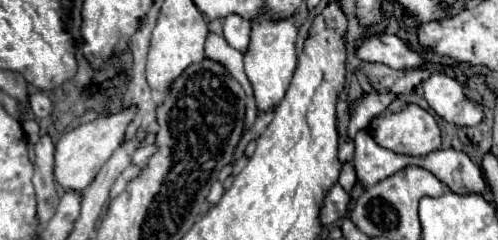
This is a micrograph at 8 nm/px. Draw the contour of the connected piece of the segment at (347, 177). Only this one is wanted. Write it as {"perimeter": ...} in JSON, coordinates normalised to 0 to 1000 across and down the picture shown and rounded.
{"perimeter":[[[689,679],[689,704],[685,704],[685,729],[681,729],[681,763],[689,771],[693,796],[701,796],[709,779],[709,746],[713,738],[713,713],[709,713],[709,688],[705,679]]]}

